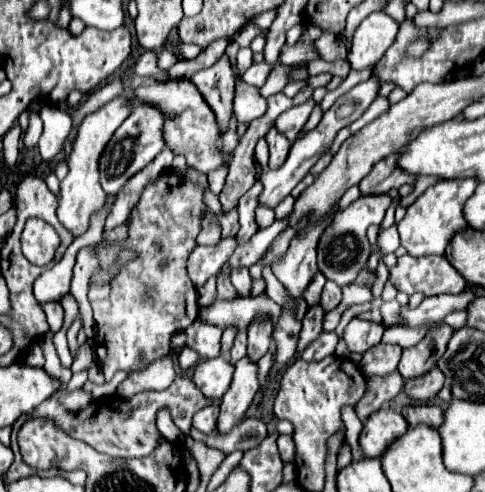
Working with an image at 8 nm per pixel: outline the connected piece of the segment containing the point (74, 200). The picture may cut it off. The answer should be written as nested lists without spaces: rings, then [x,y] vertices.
[[[117,96],[115,100],[105,104],[95,114],[89,114],[83,120],[83,124],[79,126],[81,136],[77,136],[77,140],[73,144],[73,152],[67,160],[69,174],[61,182],[61,192],[57,198],[57,218],[75,238],[87,232],[91,216],[95,212],[99,212],[101,208],[105,208],[105,204],[107,204],[107,196],[105,196],[105,192],[101,192],[101,184],[97,180],[97,160],[99,160],[105,144],[111,140],[113,132],[119,128],[119,124],[125,120],[125,116],[129,116],[131,110],[133,110],[131,98],[129,96]]]

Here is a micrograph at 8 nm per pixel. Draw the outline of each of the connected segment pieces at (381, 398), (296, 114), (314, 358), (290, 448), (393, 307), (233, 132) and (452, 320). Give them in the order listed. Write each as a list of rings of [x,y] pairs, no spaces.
[[[395,372],[393,376],[377,376],[377,378],[369,376],[365,400],[361,400],[361,404],[357,404],[359,420],[365,422],[369,414],[383,408],[385,402],[393,400],[399,394],[401,386],[403,386],[403,378],[401,378],[399,372]]]
[[[309,98],[307,102],[297,104],[297,106],[285,110],[285,112],[275,120],[275,126],[279,128],[279,132],[281,132],[283,136],[287,136],[291,142],[295,142],[295,140],[297,140],[297,132],[299,132],[301,126],[307,122],[313,106],[315,106],[315,100]]]
[[[323,332],[321,338],[317,338],[317,342],[311,344],[311,350],[305,352],[305,360],[307,362],[319,362],[319,360],[323,360],[325,356],[335,352],[337,342],[339,342],[339,338],[337,338],[335,332]]]
[[[279,436],[277,444],[279,444],[279,452],[281,452],[283,462],[293,462],[293,456],[295,456],[295,442],[293,442],[293,438],[291,436]]]
[[[389,300],[389,302],[383,302],[381,306],[381,316],[383,316],[383,322],[389,324],[389,326],[401,326],[401,320],[397,320],[397,312],[400,310],[400,304],[397,300]]]
[[[233,111],[229,128],[222,137],[222,142],[221,142],[221,151],[225,154],[232,153],[233,150],[238,145],[239,137],[237,136],[237,122],[238,122],[237,117],[235,116],[235,112]]]
[[[453,310],[449,316],[445,316],[445,324],[449,324],[453,330],[459,330],[465,326],[465,310]]]

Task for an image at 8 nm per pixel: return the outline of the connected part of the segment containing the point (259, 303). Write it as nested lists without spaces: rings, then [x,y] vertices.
[[[263,292],[256,297],[237,297],[231,302],[215,302],[213,306],[201,310],[199,318],[215,326],[221,326],[223,330],[229,326],[233,326],[235,330],[245,330],[249,320],[257,313],[271,314],[275,327],[281,314],[281,307]]]

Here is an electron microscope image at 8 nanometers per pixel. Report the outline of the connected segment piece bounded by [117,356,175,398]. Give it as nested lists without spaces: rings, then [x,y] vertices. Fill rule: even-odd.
[[[171,356],[165,360],[153,362],[145,372],[139,372],[137,376],[129,376],[119,384],[119,394],[125,398],[131,398],[139,392],[149,392],[149,390],[165,390],[173,384],[175,380],[175,368]]]

